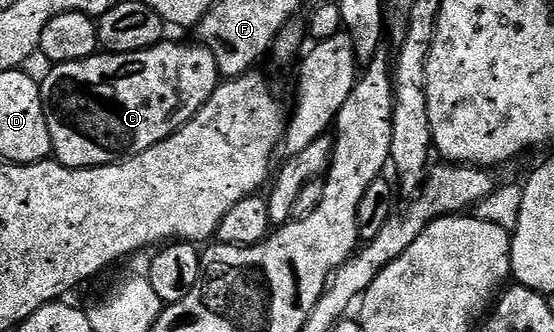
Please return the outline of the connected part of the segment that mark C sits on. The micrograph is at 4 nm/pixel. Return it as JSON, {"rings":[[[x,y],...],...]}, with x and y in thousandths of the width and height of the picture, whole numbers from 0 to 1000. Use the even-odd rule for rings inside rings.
{"rings":[[[294,123],[278,142],[245,160],[224,160],[222,166],[171,160],[166,172],[144,184],[96,193],[88,205],[90,217],[79,232],[74,229],[72,238],[79,352],[87,364],[87,401],[90,404],[96,476],[103,488],[114,491],[117,503],[186,503],[197,491],[217,491],[222,479],[235,479],[240,467],[260,461],[267,449],[274,449],[274,437],[296,425],[307,407],[316,407],[334,370],[347,364],[350,343],[379,301],[383,280],[392,268],[397,247],[390,172],[383,172],[383,160],[368,139],[348,139],[341,142],[336,130]]]}

